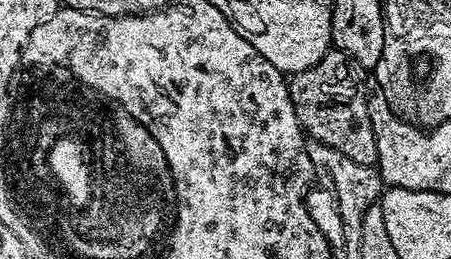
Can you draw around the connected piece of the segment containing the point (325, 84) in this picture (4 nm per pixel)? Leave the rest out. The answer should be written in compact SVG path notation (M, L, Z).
M331 49L327 51L326 56L319 63L297 72L289 80L288 86L290 88L290 100L296 109L298 123L313 142L328 145L332 149L336 149L336 153L344 153L344 157L352 157L352 161L356 161L356 165L372 167L377 164L376 133L370 120L368 72L365 67L360 66L346 52Z

